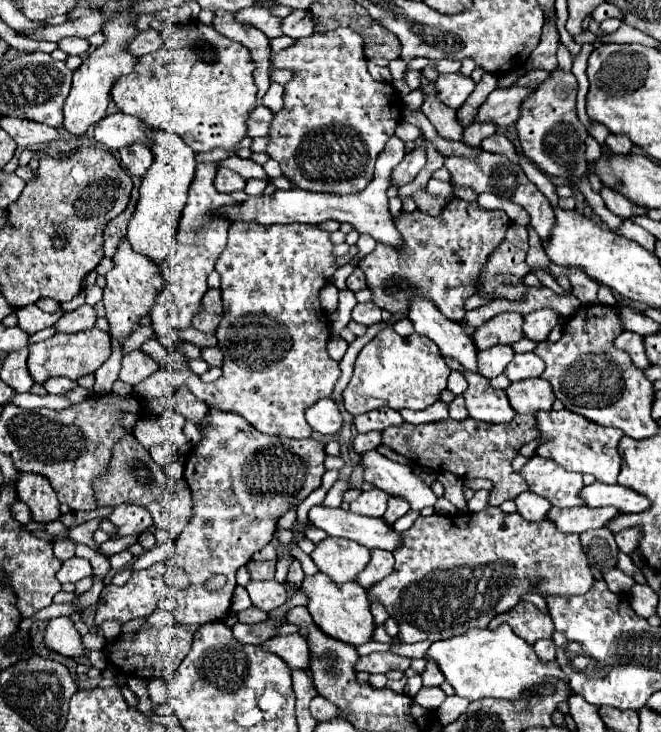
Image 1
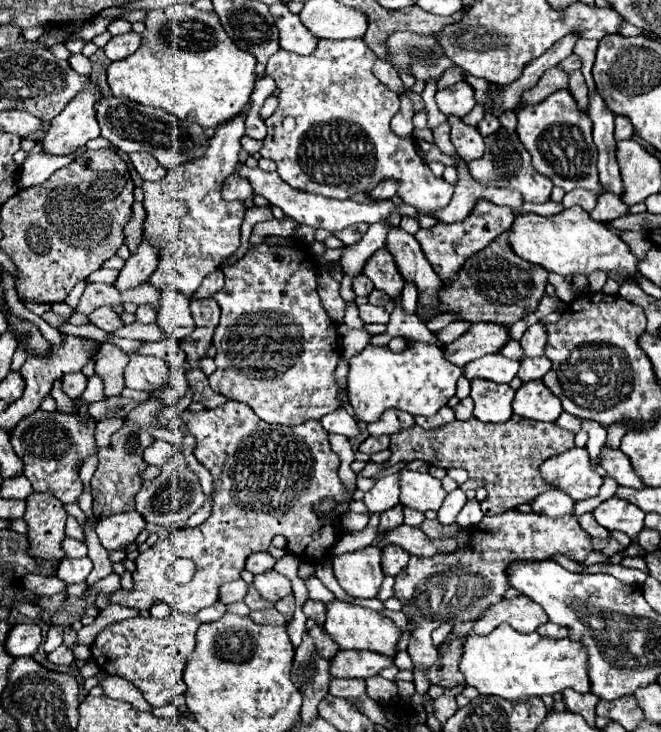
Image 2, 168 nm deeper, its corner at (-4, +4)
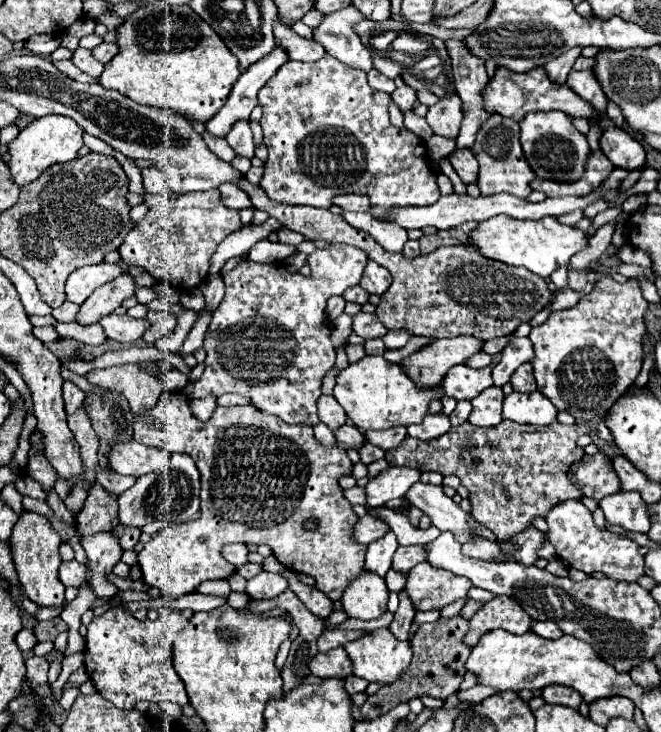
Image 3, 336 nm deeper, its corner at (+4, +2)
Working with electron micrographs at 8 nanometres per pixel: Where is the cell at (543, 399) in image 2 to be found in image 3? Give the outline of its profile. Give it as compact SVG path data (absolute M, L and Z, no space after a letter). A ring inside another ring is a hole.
M513 392L505 396L503 402L503 418L513 420L517 424L551 424L557 420L557 408L543 398L543 394L533 392L533 394L519 394Z

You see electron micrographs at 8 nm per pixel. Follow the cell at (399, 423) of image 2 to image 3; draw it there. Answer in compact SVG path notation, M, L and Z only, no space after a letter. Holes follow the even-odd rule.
M403 426L387 428L387 430L381 430L381 432L367 430L365 438L367 438L367 442L371 442L373 446L379 446L381 450L393 450L407 438L407 430Z

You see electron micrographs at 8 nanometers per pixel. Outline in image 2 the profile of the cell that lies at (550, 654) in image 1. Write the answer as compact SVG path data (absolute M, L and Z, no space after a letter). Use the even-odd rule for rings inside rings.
M547 622L547 624L541 624L539 628L537 628L537 632L539 632L539 636L543 636L543 638L565 638L569 632L567 632L567 628L563 628L563 626L557 626L557 624L553 624L553 622Z

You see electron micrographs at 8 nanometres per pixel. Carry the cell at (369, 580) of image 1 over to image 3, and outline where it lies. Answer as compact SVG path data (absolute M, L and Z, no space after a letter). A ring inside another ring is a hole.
M399 546L393 558L393 568L399 572L409 572L415 564L427 560L425 546Z

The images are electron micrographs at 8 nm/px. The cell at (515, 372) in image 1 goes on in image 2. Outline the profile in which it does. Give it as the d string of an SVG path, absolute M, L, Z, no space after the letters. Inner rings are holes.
M539 356L539 358L523 358L517 376L519 376L523 382L529 382L529 380L543 378L549 370L551 370L551 360L549 360L547 356Z

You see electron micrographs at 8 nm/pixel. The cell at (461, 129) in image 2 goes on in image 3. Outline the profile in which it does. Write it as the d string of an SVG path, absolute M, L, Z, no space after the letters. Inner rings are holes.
M457 150L451 156L451 164L455 168L455 172L459 174L459 178L463 180L465 186L469 184L477 184L477 174L479 174L479 162L475 160L471 150Z

